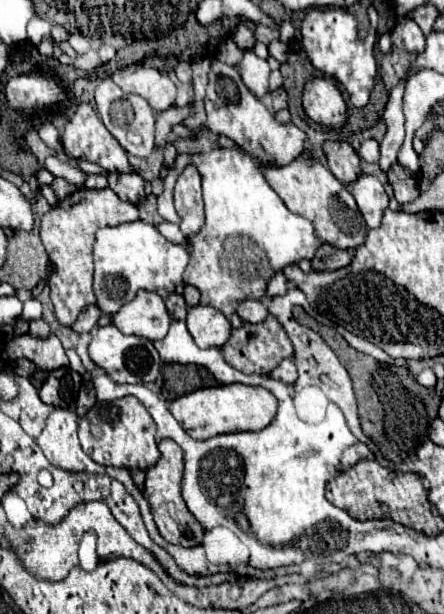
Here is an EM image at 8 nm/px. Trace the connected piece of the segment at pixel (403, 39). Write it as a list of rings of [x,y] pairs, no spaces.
[[[402,16],[398,18],[394,30],[392,30],[392,44],[404,52],[422,52],[424,50],[424,36],[422,36],[422,30],[420,26],[408,18],[408,16]]]

